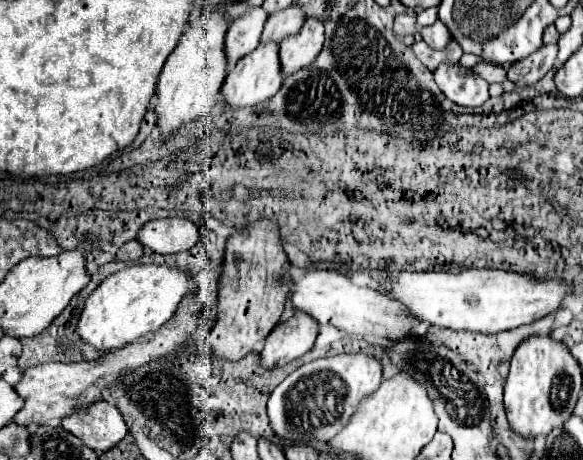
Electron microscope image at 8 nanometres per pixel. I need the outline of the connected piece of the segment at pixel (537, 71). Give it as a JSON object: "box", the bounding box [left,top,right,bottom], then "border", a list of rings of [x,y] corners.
{"box":[507,45,557,87],"border":[[[543,45],[535,55],[529,55],[527,59],[521,59],[519,63],[513,63],[507,69],[509,81],[513,81],[519,87],[535,85],[555,63],[557,57],[557,45]]]}

